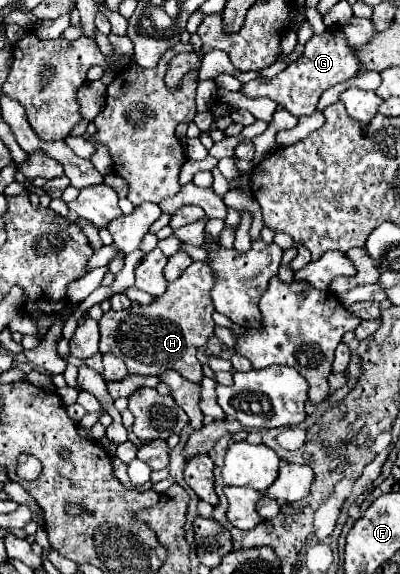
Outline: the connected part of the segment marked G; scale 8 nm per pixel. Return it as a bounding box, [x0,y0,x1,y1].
[239,27,361,117]

